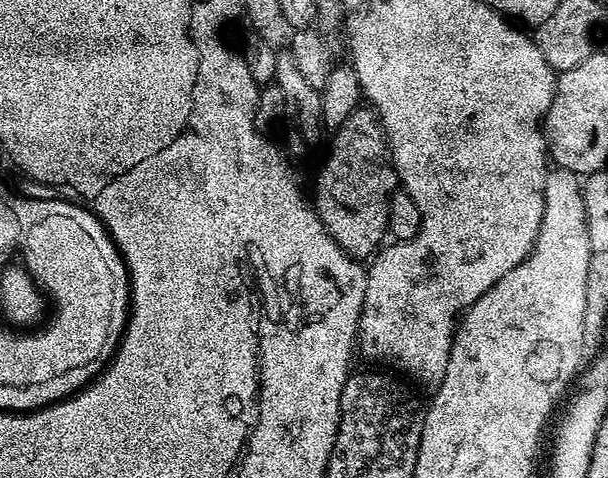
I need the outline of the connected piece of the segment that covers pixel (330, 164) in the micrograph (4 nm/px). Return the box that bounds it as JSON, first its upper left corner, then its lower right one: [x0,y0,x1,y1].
[313,106,397,258]

